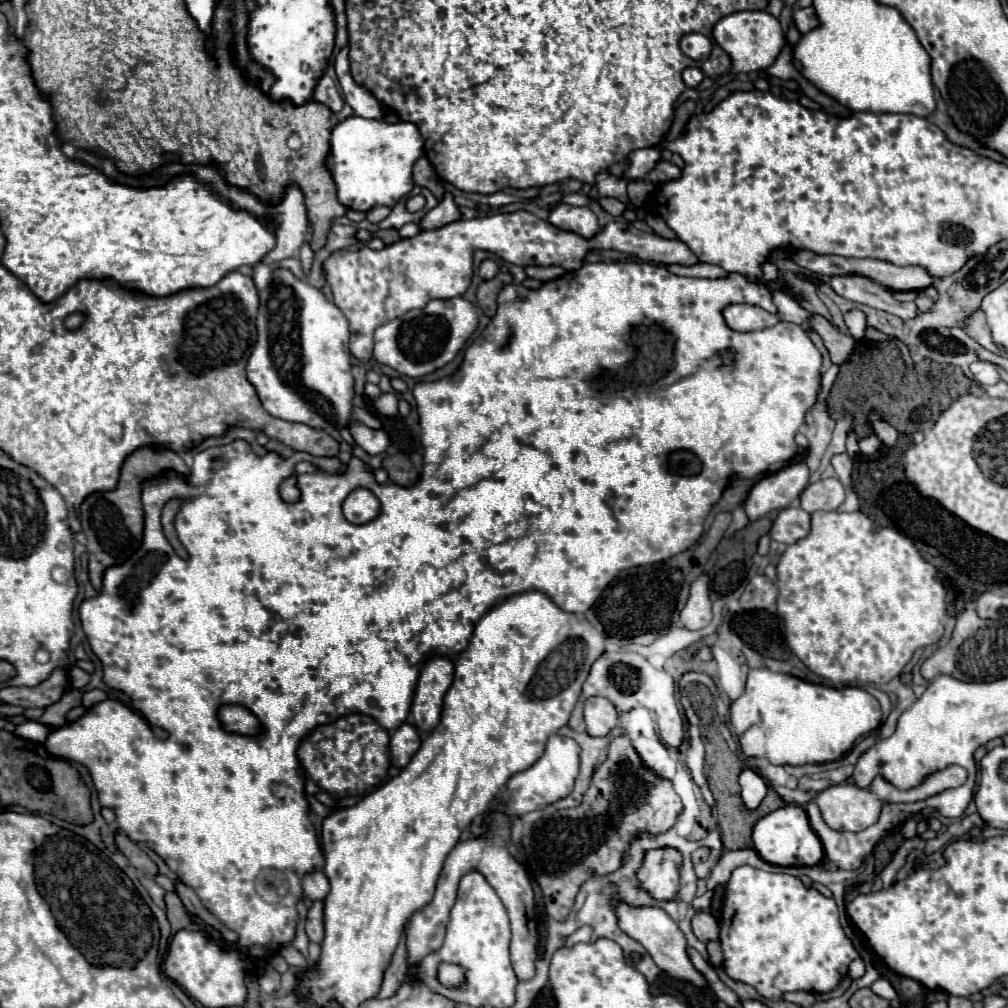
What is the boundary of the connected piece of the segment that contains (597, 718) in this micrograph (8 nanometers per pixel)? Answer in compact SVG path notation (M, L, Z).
M588 698L584 704L584 724L590 736L606 736L616 726L618 710L606 698Z

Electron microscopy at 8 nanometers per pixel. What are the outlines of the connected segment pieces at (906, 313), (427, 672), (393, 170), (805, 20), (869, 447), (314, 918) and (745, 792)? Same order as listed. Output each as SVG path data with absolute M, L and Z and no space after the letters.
M834 276L830 286L842 298L848 298L848 300L860 302L860 304L868 304L876 310L884 310L884 312L896 314L900 318L914 318L918 314L916 306L912 302L894 300L890 290L886 290L884 286L880 286L868 278L862 278L862 276Z
M448 656L430 658L418 678L418 688L412 704L414 726L420 732L430 732L442 714L444 696L454 678L454 662Z
M350 116L334 126L330 136L328 170L336 184L338 202L346 208L368 212L374 206L394 206L412 188L412 166L422 156L424 140L410 122L384 122Z
M810 6L810 8L794 10L794 14L792 14L792 22L794 22L794 26L798 28L798 32L802 32L802 34L806 34L806 32L810 32L812 28L818 26L818 18L816 18L812 6Z
M874 434L868 436L868 438L864 438L864 440L860 440L860 452L866 454L866 456L874 454L878 448L880 448L880 440Z
M320 900L314 902L314 906L308 910L306 934L310 942L322 942L324 938L324 904Z
M744 770L740 774L740 786L742 786L742 802L748 810L756 810L760 806L760 802L764 800L766 796L766 782L764 778L754 772L754 770Z

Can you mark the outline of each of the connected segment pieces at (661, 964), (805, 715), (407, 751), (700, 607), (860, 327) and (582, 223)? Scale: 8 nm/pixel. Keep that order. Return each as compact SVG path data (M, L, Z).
M618 904L616 908L616 916L618 916L618 924L620 928L634 940L638 940L646 952L652 956L652 960L656 962L656 966L660 970L664 970L666 974L678 978L678 980L684 980L684 982L690 982L692 986L698 986L698 988L704 988L708 986L708 980L704 978L704 974L700 974L690 956L688 956L688 944L686 944L686 938L682 934L682 930L678 928L678 924L662 910L662 908L656 908L656 906L648 906L648 908L632 908L628 904Z
M766 668L750 670L746 692L736 702L732 702L730 708L730 724L740 738L740 746L744 754L766 756L770 764L776 766L786 766L786 764L804 766L804 764L822 764L822 762L840 760L852 750L854 742L860 736L876 730L880 726L880 720L882 720L882 712L878 700L862 688L846 686L836 690L836 688L804 682L788 674L770 672Z
M404 722L400 728L394 730L392 738L390 738L390 752L392 752L392 764L394 766L406 766L412 760L412 754L416 754L416 750L420 748L420 736L416 732L416 728L408 722Z
M702 574L692 582L688 604L680 612L680 626L688 628L688 630L700 630L700 628L710 624L712 602L710 602L708 586L710 586L708 574Z
M853 309L843 314L843 316L849 335L854 340L861 339L867 327L865 314L860 310Z
M558 204L552 212L548 222L558 230L580 234L582 238L594 238L598 234L598 220L590 208L576 208L568 204Z

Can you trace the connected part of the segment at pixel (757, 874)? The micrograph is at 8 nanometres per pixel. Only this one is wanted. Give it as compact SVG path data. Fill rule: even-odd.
M738 866L732 870L728 882L724 884L724 904L722 904L722 916L720 916L720 946L724 952L724 970L730 978L740 980L744 984L750 984L756 988L756 992L760 996L764 996L766 1000L780 1000L782 992L794 992L794 990L806 990L806 992L830 992L838 986L838 982L848 974L848 966L852 960L856 960L860 954L854 948L852 940L844 934L842 924L838 920L838 908L836 902L832 898L822 896L816 888L806 888L802 884L800 878L790 876L790 874L770 874L752 866Z

